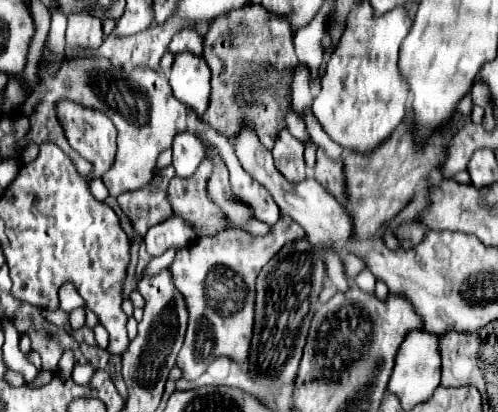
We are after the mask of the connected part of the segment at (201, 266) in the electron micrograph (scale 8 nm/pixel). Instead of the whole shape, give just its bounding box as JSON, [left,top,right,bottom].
[171,215,303,379]

